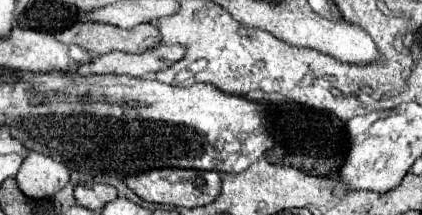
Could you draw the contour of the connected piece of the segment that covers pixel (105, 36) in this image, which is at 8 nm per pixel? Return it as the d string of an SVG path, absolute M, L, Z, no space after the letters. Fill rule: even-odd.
M75 22L71 28L55 34L65 44L77 44L93 54L109 54L113 50L145 52L161 44L161 32L153 24L141 24L129 30L103 22Z

